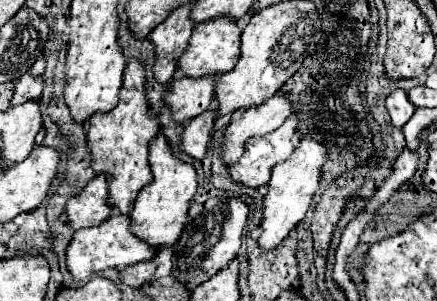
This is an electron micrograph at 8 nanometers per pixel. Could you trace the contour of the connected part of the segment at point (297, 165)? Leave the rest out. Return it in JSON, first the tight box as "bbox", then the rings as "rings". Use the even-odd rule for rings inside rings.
{"bbox":[259,133,329,249],"rings":[[[307,133],[301,139],[299,147],[293,151],[293,155],[287,161],[273,167],[271,181],[269,181],[269,191],[267,191],[265,201],[263,201],[263,221],[261,221],[263,233],[259,237],[259,245],[263,249],[277,247],[289,235],[289,231],[305,217],[305,213],[311,207],[313,197],[321,189],[321,179],[323,179],[321,169],[327,163],[327,159],[329,159],[327,145],[313,139],[311,133]]]}

